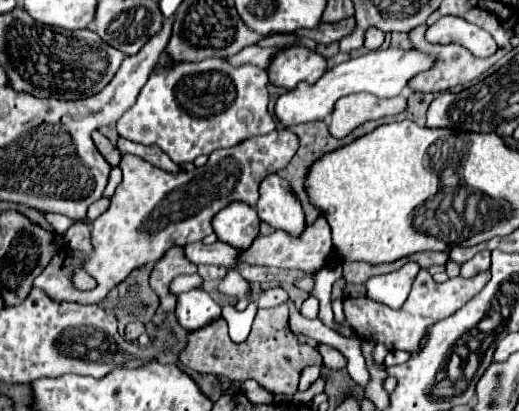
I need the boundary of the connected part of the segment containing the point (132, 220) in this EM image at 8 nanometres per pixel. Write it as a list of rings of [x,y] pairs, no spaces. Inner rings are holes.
[[[274,130],[264,136],[248,138],[232,148],[214,150],[208,162],[194,172],[170,174],[146,160],[124,154],[120,170],[124,174],[120,186],[110,198],[110,206],[92,222],[92,252],[86,256],[68,246],[60,248],[34,286],[44,290],[52,300],[70,300],[80,304],[100,304],[106,294],[122,282],[134,268],[146,262],[160,260],[168,248],[200,242],[212,234],[212,218],[230,202],[244,202],[256,206],[258,188],[266,174],[280,172],[298,150],[298,136],[292,130]],[[84,268],[98,284],[94,290],[78,290],[72,286],[72,272]]]

